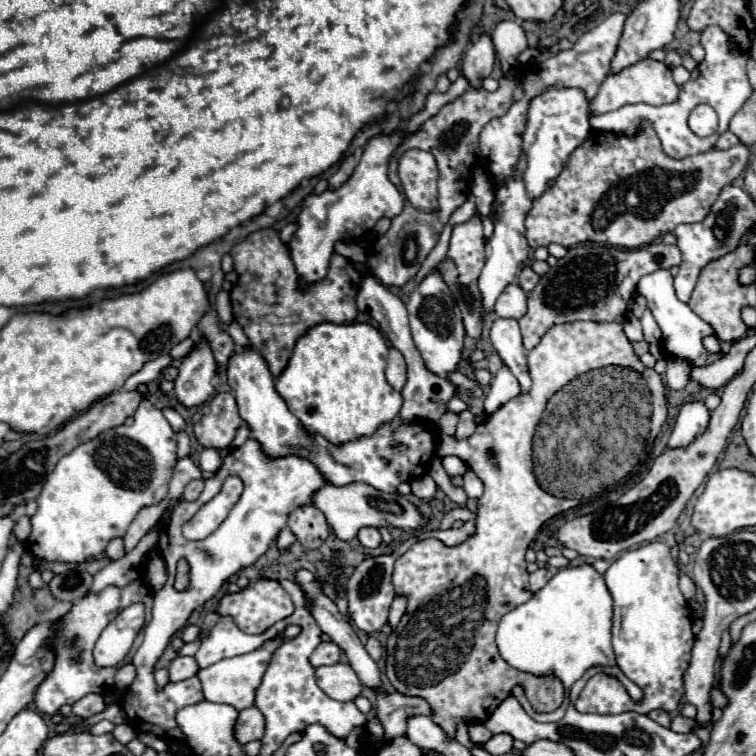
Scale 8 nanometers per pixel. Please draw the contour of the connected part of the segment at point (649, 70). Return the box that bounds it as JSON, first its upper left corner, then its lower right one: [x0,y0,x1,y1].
[590,59,678,115]

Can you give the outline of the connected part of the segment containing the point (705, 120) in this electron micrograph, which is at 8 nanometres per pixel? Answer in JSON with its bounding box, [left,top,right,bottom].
[688,105,716,137]

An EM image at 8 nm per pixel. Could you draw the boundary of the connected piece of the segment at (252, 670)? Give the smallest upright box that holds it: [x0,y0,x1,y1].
[198,625,300,711]

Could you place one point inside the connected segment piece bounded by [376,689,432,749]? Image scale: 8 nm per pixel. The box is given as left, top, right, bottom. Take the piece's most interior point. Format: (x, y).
(392, 711)

